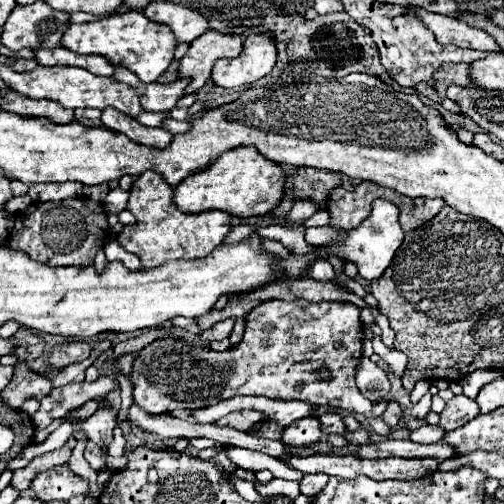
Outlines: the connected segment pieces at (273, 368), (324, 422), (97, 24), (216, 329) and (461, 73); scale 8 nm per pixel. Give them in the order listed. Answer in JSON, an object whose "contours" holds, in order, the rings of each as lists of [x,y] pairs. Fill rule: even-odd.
{"contours":[[[[269,300],[249,312],[245,338],[225,352],[215,352],[183,336],[165,336],[153,340],[137,354],[129,374],[135,404],[149,414],[165,414],[173,408],[191,408],[191,410],[205,408],[221,400],[233,398],[237,394],[243,394],[243,396],[267,396],[273,400],[303,400],[367,416],[371,414],[373,404],[355,386],[355,370],[361,364],[361,348],[363,348],[363,324],[359,314],[361,310],[351,302]],[[321,368],[329,370],[327,378],[315,374]]],[[[325,412],[319,416],[319,422],[321,422],[321,428],[323,428],[323,434],[345,434],[347,428],[343,424],[343,418],[341,414],[337,412]]],[[[131,10],[123,14],[117,12],[87,24],[71,24],[61,38],[61,44],[63,48],[73,50],[77,54],[105,56],[113,66],[123,66],[131,70],[135,76],[139,76],[139,80],[149,84],[155,82],[157,76],[161,76],[167,70],[167,66],[173,62],[177,40],[167,26],[145,20],[141,12]]],[[[227,318],[227,320],[221,320],[217,324],[213,324],[209,330],[205,330],[201,334],[201,338],[207,338],[207,342],[211,340],[223,340],[223,338],[229,338],[231,330],[233,330],[233,324],[235,324],[235,318]]],[[[443,64],[441,68],[437,68],[437,72],[433,74],[433,82],[437,86],[437,92],[441,98],[446,98],[446,91],[451,84],[461,84],[461,86],[469,86],[473,88],[475,84],[469,80],[469,64]]]]}

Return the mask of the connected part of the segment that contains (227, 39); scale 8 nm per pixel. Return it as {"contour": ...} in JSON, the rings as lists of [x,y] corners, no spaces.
{"contour":[[[207,30],[189,44],[187,54],[179,62],[179,78],[189,78],[185,94],[199,90],[211,76],[211,68],[219,58],[235,58],[243,48],[241,36],[219,34]]]}

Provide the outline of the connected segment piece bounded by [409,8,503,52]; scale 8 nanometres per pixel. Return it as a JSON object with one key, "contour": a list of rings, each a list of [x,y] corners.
{"contour":[[[409,8],[409,10],[415,12],[415,16],[427,24],[427,28],[435,34],[437,42],[441,44],[453,44],[459,48],[471,48],[481,52],[503,52],[503,48],[495,42],[495,38],[481,28],[469,26],[467,22],[457,18],[427,12],[423,8]]]}

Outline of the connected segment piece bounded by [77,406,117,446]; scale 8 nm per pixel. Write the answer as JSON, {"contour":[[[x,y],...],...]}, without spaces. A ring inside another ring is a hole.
{"contour":[[[101,406],[91,418],[87,418],[85,422],[77,422],[89,436],[89,440],[93,440],[97,446],[101,444],[111,444],[113,440],[113,428],[117,426],[115,422],[115,412],[111,406]]]}

